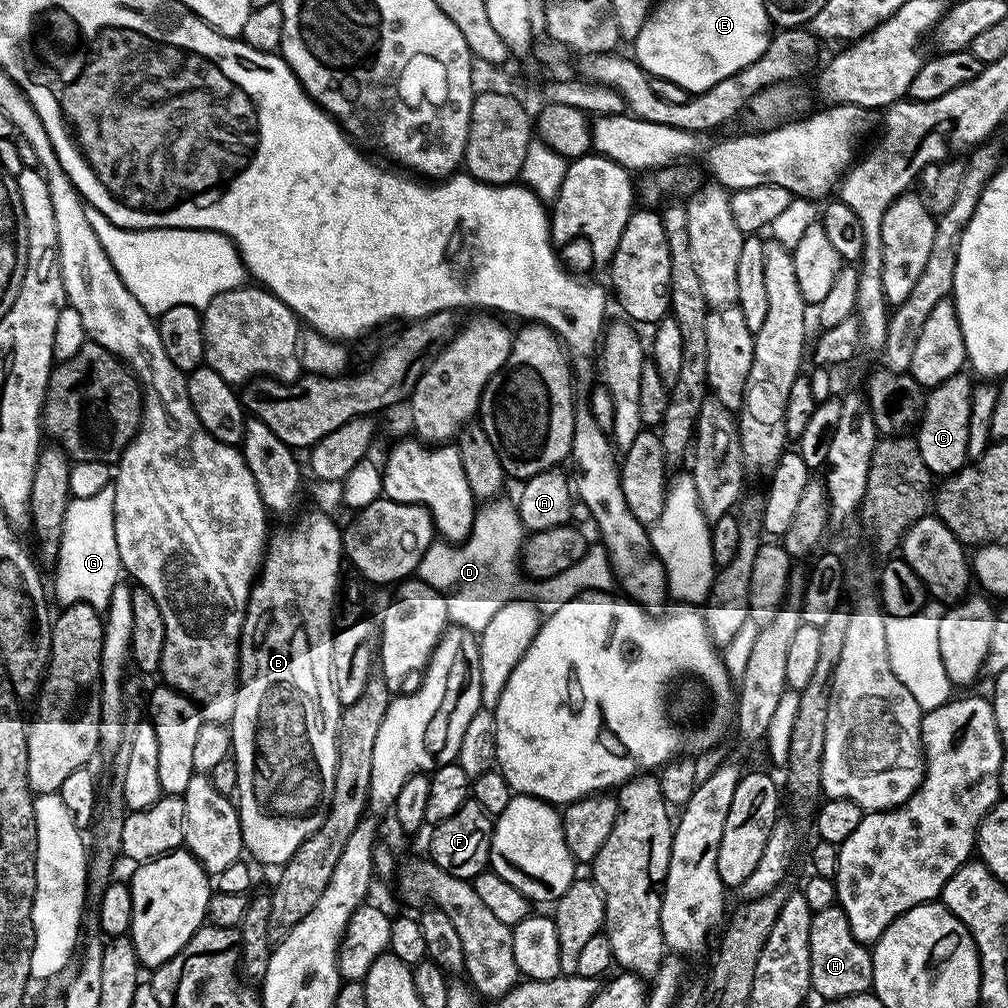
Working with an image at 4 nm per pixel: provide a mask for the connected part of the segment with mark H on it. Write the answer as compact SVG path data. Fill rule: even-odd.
M839 906L813 912L810 922L810 982L811 991L821 996L824 1002L856 996L872 988L872 954L869 945L860 944L854 934L850 934L850 922Z

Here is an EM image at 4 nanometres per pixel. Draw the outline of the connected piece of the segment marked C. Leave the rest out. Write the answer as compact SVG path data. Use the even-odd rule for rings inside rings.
M959 372L951 375L938 386L929 389L925 395L923 414L914 438L919 446L919 454L923 462L934 476L940 474L939 477L944 478L959 472L969 459L970 402L974 382L965 374L967 373Z

